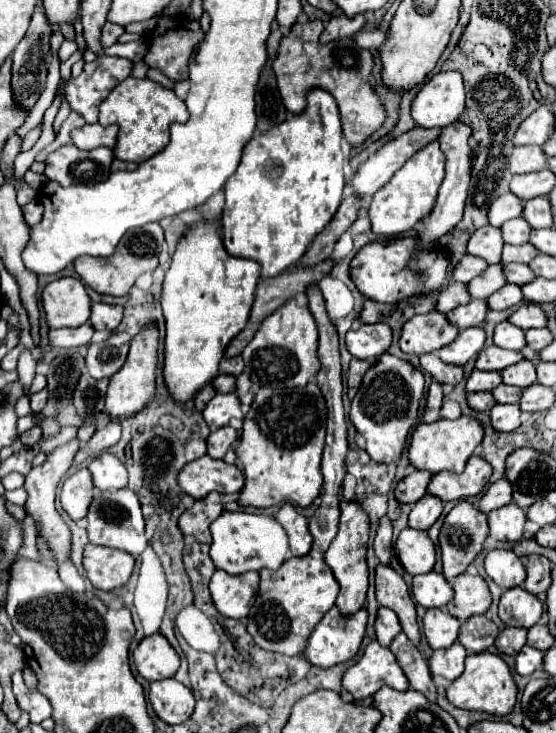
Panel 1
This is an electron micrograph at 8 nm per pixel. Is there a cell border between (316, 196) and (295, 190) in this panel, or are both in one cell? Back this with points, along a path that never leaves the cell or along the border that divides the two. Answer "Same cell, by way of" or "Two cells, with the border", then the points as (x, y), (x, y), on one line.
Same cell, by way of (307, 189)

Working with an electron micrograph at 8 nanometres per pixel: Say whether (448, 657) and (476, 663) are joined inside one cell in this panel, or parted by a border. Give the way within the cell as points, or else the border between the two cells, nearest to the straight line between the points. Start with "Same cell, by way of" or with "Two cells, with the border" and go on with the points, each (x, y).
Two cells, with the border (451, 681), (456, 680), (463, 673), (464, 661), (466, 660), (468, 654)

